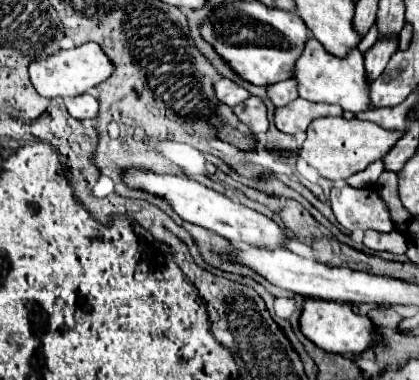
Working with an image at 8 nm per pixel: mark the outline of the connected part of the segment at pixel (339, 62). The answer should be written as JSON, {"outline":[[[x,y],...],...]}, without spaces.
{"outline":[[[308,39],[306,47],[300,55],[300,61],[296,61],[294,77],[298,81],[298,91],[300,91],[302,99],[334,103],[350,113],[374,109],[372,101],[370,101],[370,81],[364,71],[364,55],[358,49],[350,51],[346,57],[340,59],[340,57],[328,53],[316,39]]]}

